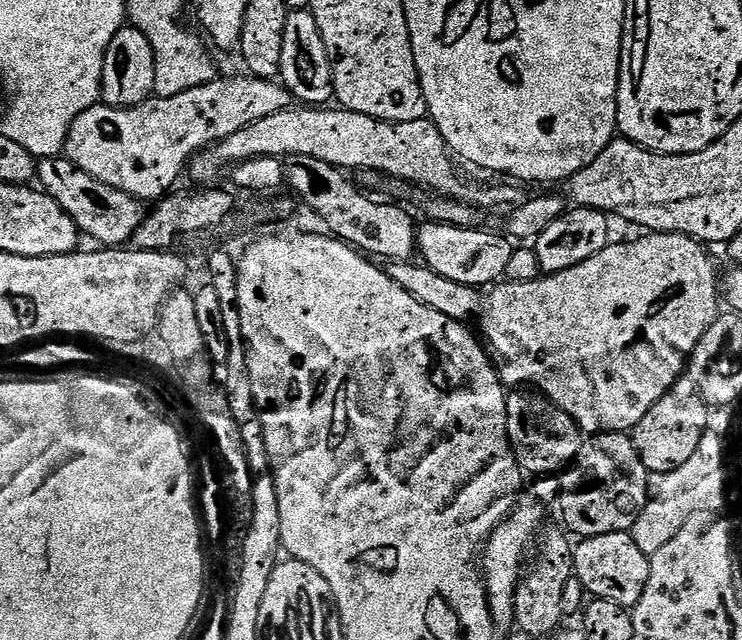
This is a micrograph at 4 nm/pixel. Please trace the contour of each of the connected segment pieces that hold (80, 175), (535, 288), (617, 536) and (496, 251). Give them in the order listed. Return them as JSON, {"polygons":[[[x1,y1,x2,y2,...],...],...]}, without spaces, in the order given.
{"polygons":[[[44,158,38,164,39,187,74,222,80,227,85,237,93,236,100,246,124,246,132,239,132,235,142,226,146,208,136,197,122,190,114,190,114,186,106,186,106,182,98,182,98,178,90,178,86,170,82,170,74,162,66,158]],[[654,232,641,236,644,236,641,240,628,240,625,244,609,243,607,248,594,254,594,258,586,258,586,262,578,262,578,266,570,266,570,270,541,275,540,279,534,282,497,283,489,291,493,291,489,296,487,293,486,307,479,317,480,328,485,336,483,339,494,357,501,384,512,390,519,389,521,386,531,386,541,396,554,402,554,406,566,410,566,414,574,418,574,422,584,434,631,433,632,428,638,426,642,418,646,418,650,406,654,406,654,402,661,400,675,386,677,380,681,379,686,368,685,354,695,350,699,339,716,320,722,308,722,284,718,276,716,280,716,264,708,257,709,249,705,245,699,240,691,240,689,236,673,232]],[[631,531,581,539,571,557,574,578,582,582,589,597,614,602,629,610,636,607,638,598,642,598,642,590,646,590,652,562,650,557,642,554,642,550,638,550,638,542,634,542]],[[421,223,416,233,419,259,434,270,434,274,450,278,450,282,478,289,483,289,484,284,495,285,504,276,514,244,507,235,484,231,483,227,455,228,449,224]]]}

